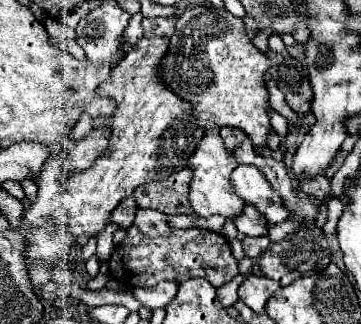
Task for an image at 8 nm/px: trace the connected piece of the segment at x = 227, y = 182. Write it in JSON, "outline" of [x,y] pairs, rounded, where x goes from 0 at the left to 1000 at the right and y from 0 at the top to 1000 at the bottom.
{"outline":[[[607,395],[573,401],[573,414],[557,432],[557,444],[546,451],[540,475],[529,475],[524,512],[540,525],[535,556],[529,556],[529,580],[524,580],[524,623],[529,623],[529,642],[540,648],[540,660],[551,660],[562,673],[607,660],[629,679],[668,660],[668,648],[679,642],[679,617],[657,611],[645,568],[640,568],[640,531],[651,525],[657,500],[651,500],[645,469],[623,463],[618,432],[607,420]]]}

